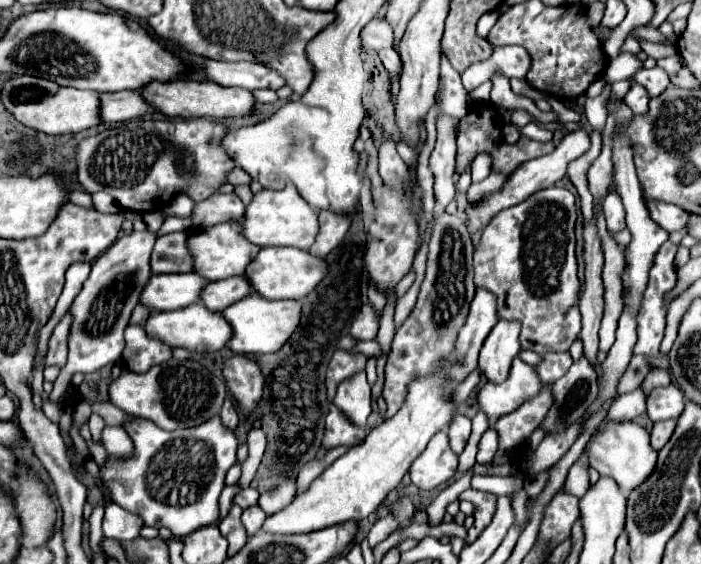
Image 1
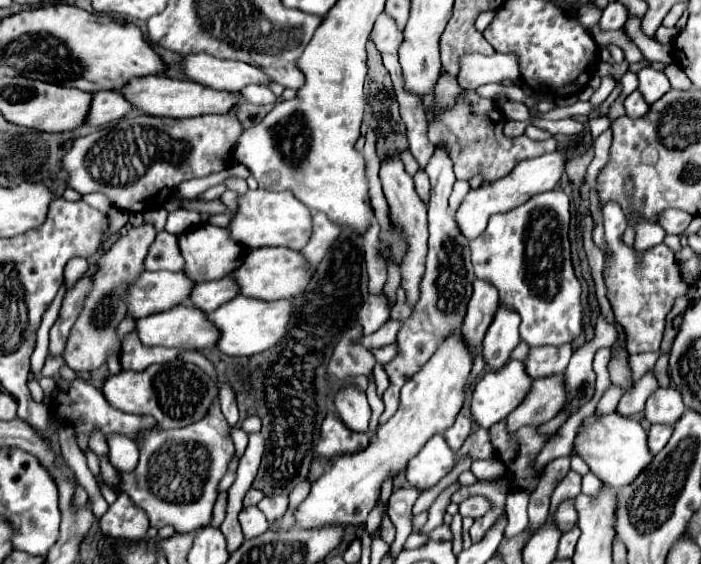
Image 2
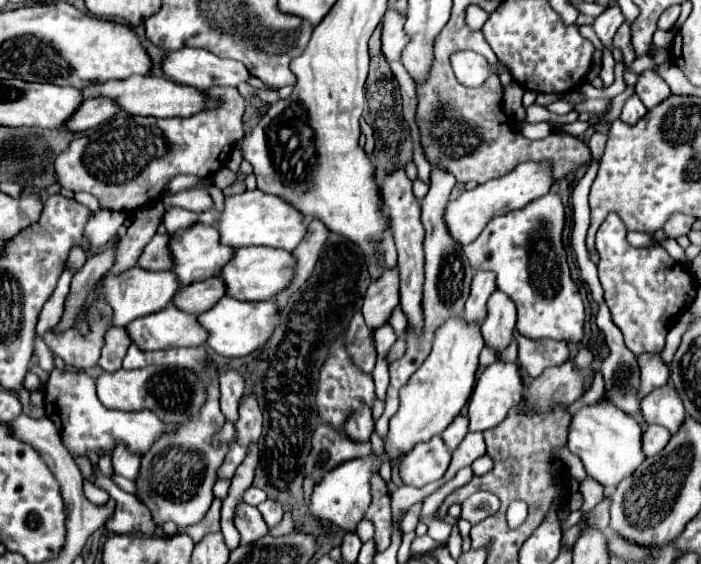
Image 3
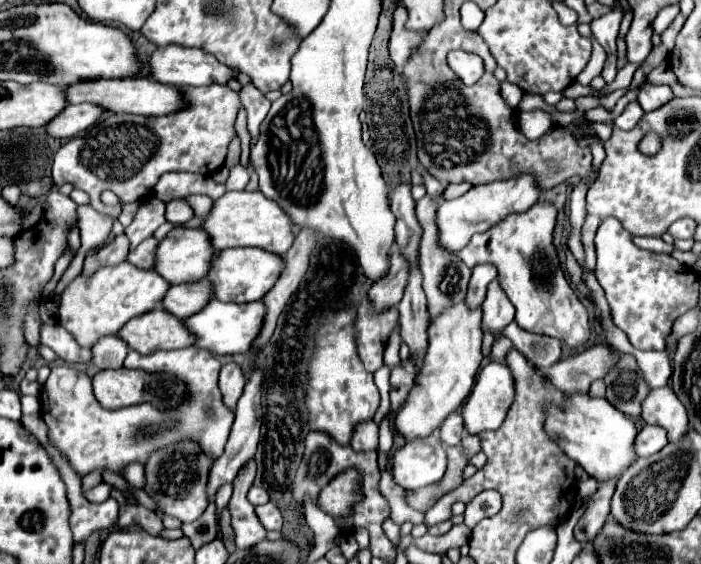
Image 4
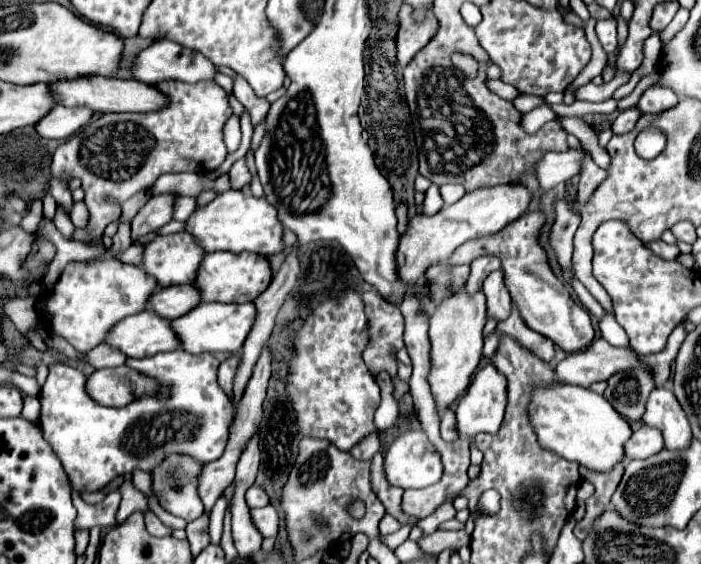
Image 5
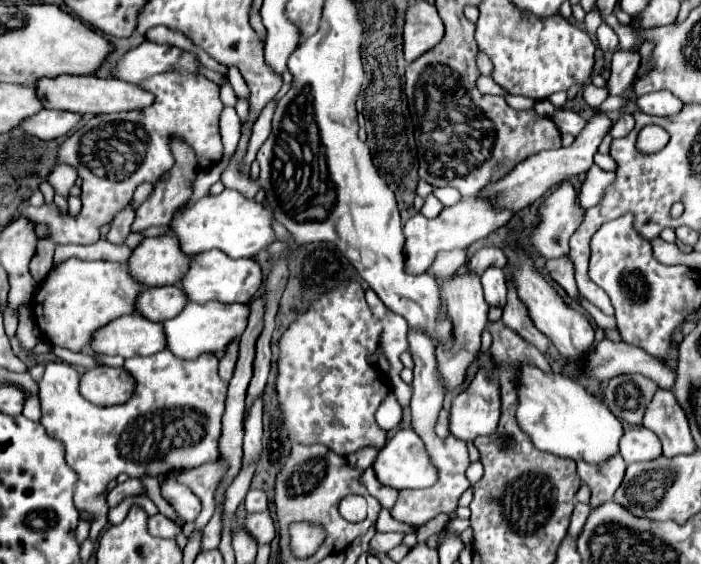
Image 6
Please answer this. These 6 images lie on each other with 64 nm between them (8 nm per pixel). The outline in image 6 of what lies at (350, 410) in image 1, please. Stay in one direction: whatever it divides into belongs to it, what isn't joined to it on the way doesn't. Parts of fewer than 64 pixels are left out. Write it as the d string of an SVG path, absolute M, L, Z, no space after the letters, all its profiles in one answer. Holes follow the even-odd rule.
M362 448L358 452L354 452L352 456L348 456L348 464L352 464L352 468L356 470L366 470L376 458L376 448Z

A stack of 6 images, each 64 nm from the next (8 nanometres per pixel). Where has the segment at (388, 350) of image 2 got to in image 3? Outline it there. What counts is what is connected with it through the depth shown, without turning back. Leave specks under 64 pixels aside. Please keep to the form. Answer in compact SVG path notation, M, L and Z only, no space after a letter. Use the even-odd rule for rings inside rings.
M397 339L397 341L393 344L390 351L386 356L386 361L390 364L394 362L394 360L400 359L406 351L406 342L404 339Z

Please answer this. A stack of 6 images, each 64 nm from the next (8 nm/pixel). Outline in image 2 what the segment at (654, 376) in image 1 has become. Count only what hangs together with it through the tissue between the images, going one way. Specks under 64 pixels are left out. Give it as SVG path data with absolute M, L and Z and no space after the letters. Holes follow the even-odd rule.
M662 353L656 362L656 366L654 366L660 386L668 386L670 384L670 380L668 380L669 356L670 353Z

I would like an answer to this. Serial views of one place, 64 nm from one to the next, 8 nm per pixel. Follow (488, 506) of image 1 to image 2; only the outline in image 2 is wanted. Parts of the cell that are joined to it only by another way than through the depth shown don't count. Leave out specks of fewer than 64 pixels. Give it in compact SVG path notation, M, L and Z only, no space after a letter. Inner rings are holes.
M504 420L498 422L498 424L494 424L488 432L490 432L490 442L494 446L494 456L504 464L506 472L502 476L498 476L498 478L478 480L472 486L462 486L460 490L456 490L456 494L452 494L452 502L464 502L466 498L480 494L480 496L490 498L492 504L494 504L494 508L486 516L478 518L472 524L472 528L469 530L472 542L480 542L484 538L484 532L488 532L488 528L492 528L492 524L496 524L496 520L500 520L500 516L504 516L506 498L508 498L508 494L512 490L524 490L524 492L532 494L538 488L538 482L542 478L542 470L536 466L536 458L538 458L540 450L544 448L544 444L554 436L554 434L540 434L538 432L538 426L522 426L516 432L510 432Z

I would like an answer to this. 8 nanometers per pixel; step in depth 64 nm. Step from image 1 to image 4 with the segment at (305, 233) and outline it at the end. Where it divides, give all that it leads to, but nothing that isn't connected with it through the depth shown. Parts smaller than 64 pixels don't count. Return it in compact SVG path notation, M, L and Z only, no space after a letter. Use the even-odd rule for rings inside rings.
M226 192L222 198L218 198L212 206L212 210L202 216L200 228L210 236L210 244L216 250L224 248L262 248L272 254L286 254L286 250L292 246L292 222L282 212L282 208L268 200L260 192Z

